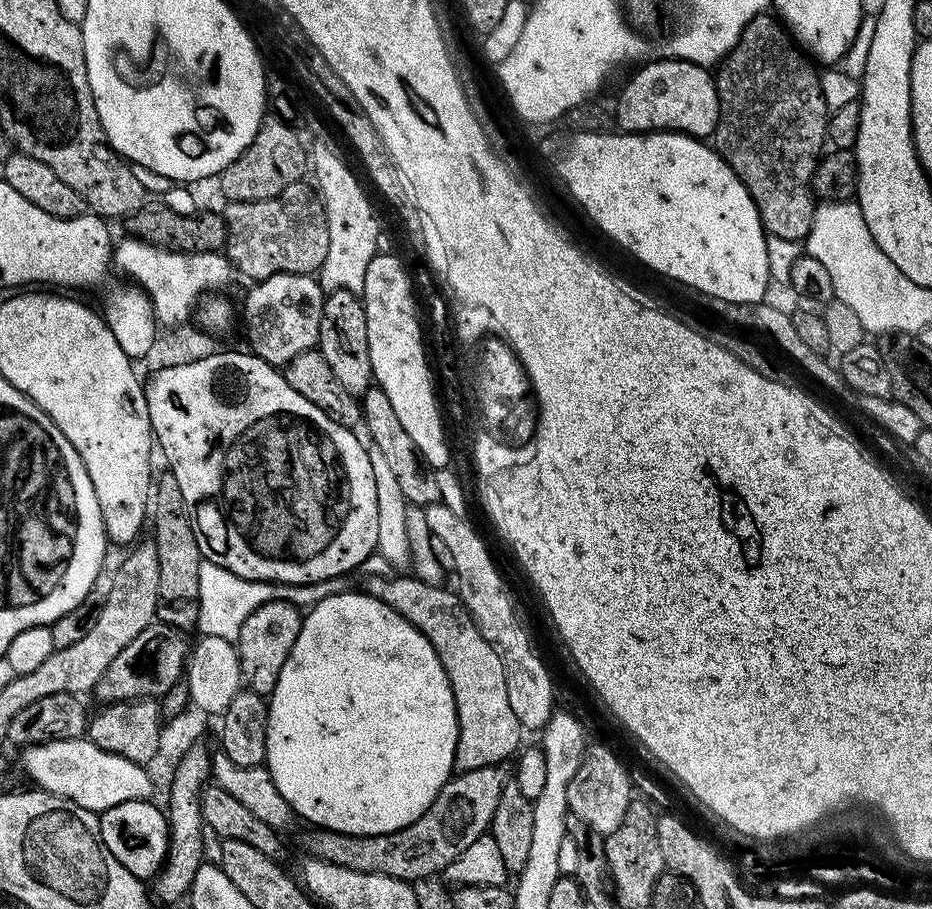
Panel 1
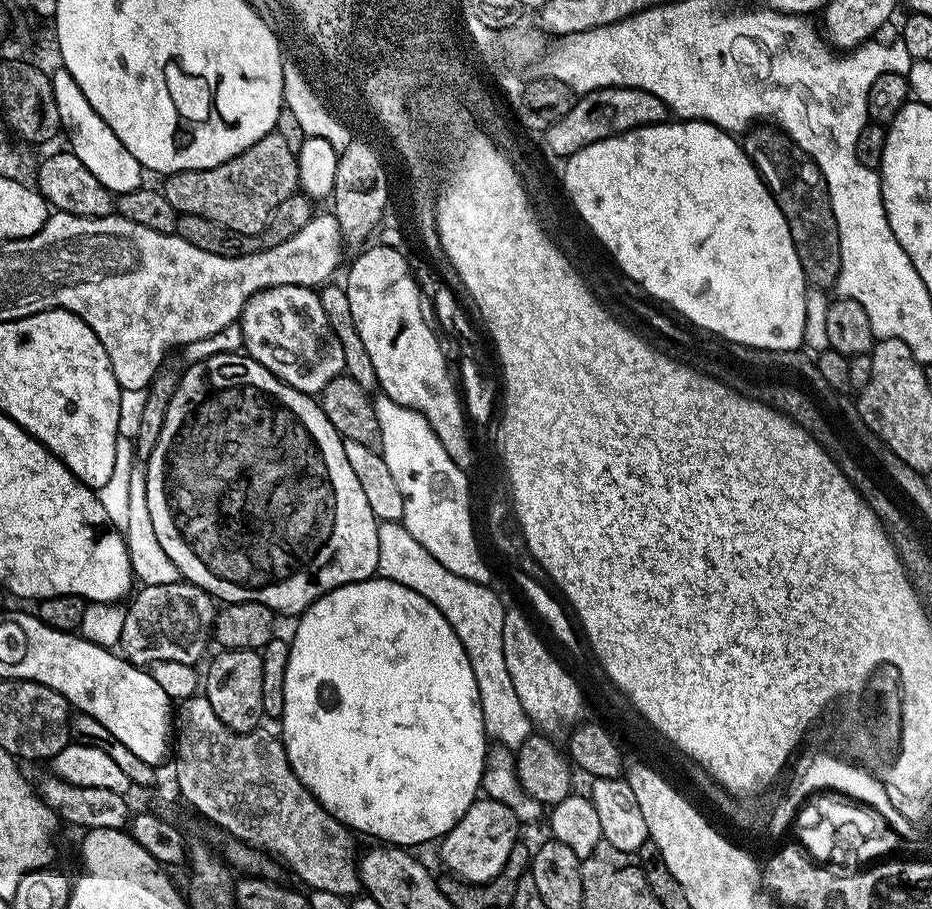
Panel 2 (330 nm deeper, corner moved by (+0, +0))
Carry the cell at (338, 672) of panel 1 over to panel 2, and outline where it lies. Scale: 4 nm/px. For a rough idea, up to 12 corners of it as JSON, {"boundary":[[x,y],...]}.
{"boundary":[[383,578],[299,613],[278,720],[338,823],[439,841],[490,747],[470,658]]}

